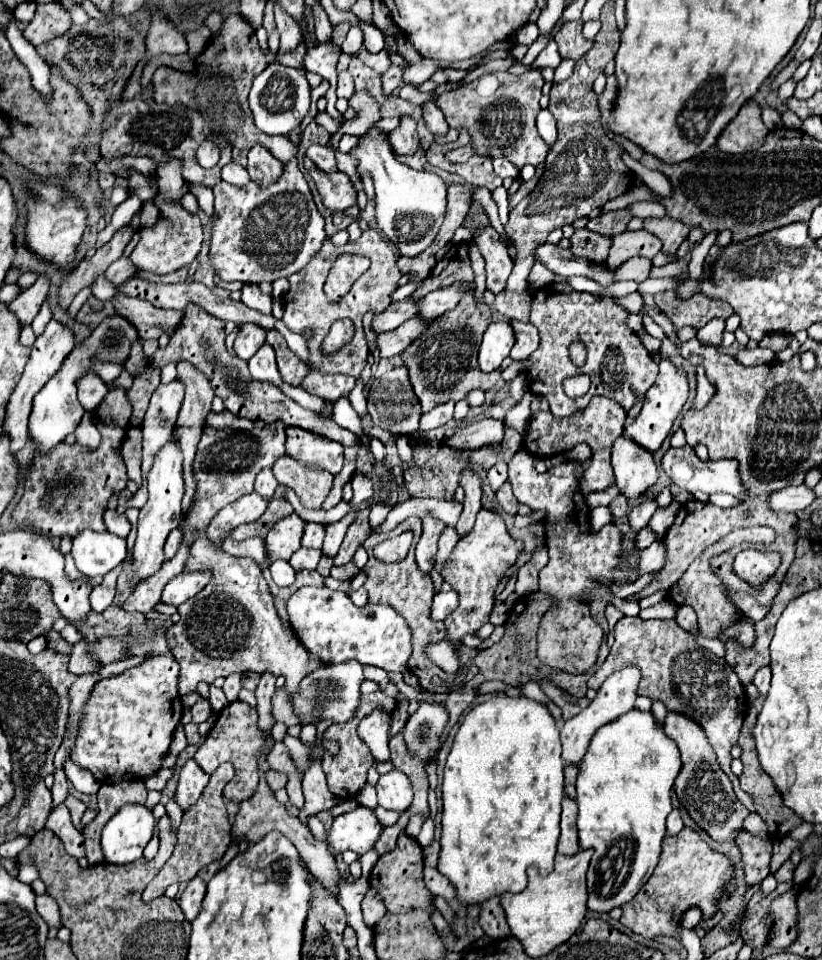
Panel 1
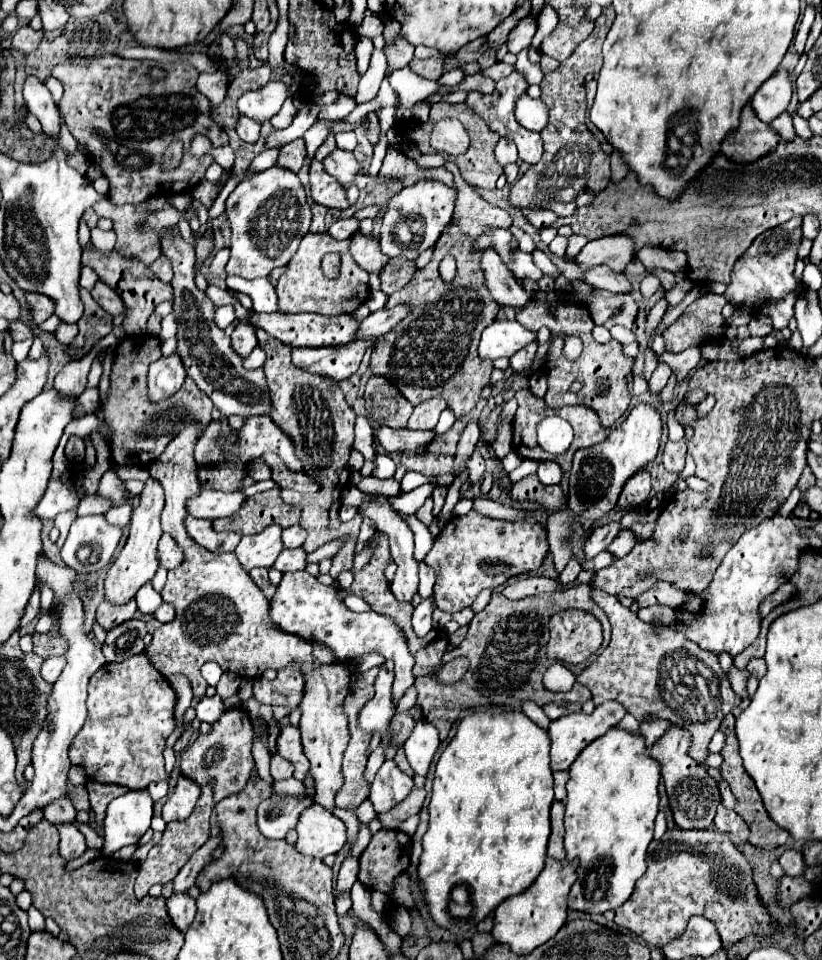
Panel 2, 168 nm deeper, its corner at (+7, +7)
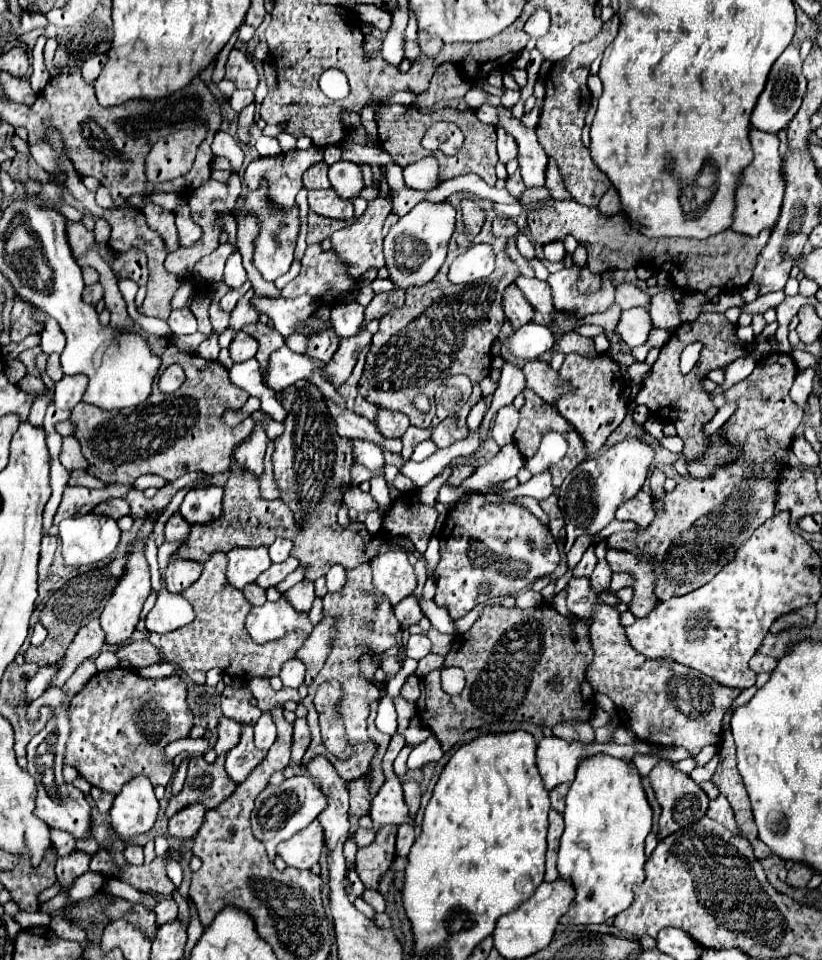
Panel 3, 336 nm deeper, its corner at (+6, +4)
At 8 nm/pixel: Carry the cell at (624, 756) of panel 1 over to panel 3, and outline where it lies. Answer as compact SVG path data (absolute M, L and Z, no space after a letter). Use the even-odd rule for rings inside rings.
M594 755L584 761L566 795L564 833L560 837L558 873L570 881L576 897L566 913L572 925L604 923L634 901L634 887L644 881L644 839L652 829L652 809L632 761Z

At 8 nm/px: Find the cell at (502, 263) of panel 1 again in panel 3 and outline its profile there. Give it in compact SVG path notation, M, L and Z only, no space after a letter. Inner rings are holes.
M510 285L504 293L504 313L512 325L512 329L520 329L526 323L534 321L534 307L526 301L522 291L516 285Z

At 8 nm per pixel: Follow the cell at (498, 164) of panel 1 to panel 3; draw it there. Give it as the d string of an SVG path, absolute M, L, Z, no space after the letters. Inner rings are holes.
M498 129L498 157L502 163L508 163L512 159L516 159L518 155L518 147L516 147L516 141L514 137L504 131L504 129Z

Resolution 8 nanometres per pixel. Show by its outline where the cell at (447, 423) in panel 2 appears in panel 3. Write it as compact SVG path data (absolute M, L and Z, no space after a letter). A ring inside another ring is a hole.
M424 441L424 443L420 443L420 445L414 449L412 461L422 461L422 459L430 457L434 451L436 451L436 445L434 445L432 441Z

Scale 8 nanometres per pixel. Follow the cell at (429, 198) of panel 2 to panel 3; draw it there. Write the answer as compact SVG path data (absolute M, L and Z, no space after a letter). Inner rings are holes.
M418 203L412 211L408 211L396 225L392 225L390 233L384 237L384 257L386 269L390 273L390 281L394 289L420 287L432 281L446 259L448 241L456 229L456 209L448 203Z

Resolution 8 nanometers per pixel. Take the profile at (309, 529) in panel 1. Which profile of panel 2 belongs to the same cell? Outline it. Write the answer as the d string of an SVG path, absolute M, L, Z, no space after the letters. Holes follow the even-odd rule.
M299 524L289 526L289 528L283 530L283 544L285 544L285 548L299 548L299 546L303 546L305 538L307 538L307 530L303 530Z

